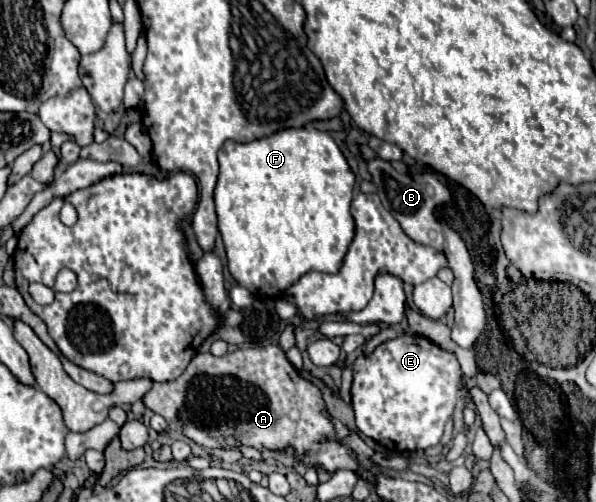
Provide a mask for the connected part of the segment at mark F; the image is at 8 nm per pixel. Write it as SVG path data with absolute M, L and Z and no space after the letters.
M284 128L252 142L228 140L220 152L220 174L214 190L218 230L224 240L228 268L236 282L252 294L278 296L310 270L338 272L354 238L350 202L354 174L328 132L316 128Z

